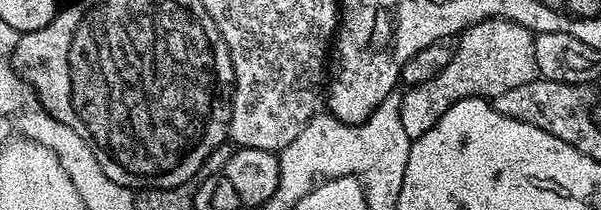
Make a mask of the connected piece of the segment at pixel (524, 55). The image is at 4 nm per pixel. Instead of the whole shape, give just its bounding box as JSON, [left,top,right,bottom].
[399,19,539,141]

